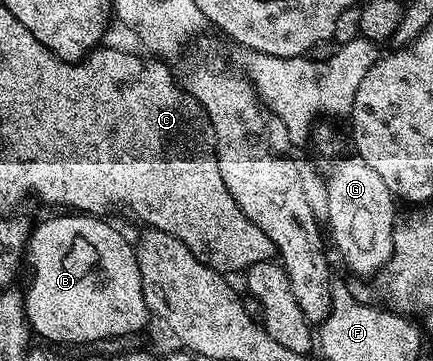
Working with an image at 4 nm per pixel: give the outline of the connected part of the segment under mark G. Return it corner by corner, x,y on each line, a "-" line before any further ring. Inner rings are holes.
348,154
331,172
327,180
327,224
331,227
331,236
335,239
335,248
341,259
347,263
351,272
359,276
371,276
382,270
389,261
391,253
395,251
395,212
396,197
392,196
389,186
360,156

